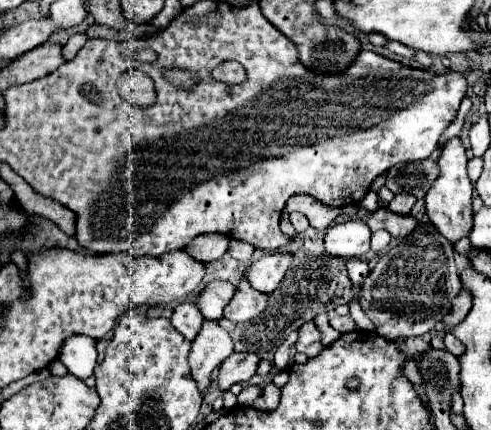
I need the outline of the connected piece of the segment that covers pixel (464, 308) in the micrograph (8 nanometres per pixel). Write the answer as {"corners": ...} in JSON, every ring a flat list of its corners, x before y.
{"corners":[[461,288,459,294,455,296,453,300,453,310,443,318,443,326,445,326,445,332,449,332,451,328,455,328,465,316,467,312,471,310,473,306,473,300,471,300,471,292,467,288]]}

